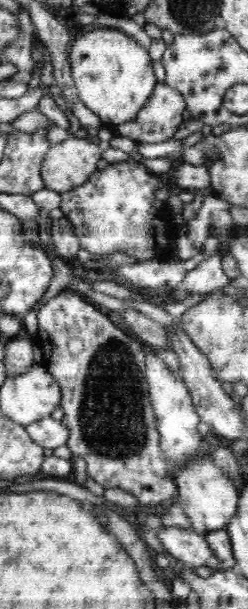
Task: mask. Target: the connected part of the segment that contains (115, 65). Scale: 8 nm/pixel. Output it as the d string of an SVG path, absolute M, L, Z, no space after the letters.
M88 28L70 44L69 63L80 100L108 126L133 121L158 82L149 50L113 28Z

